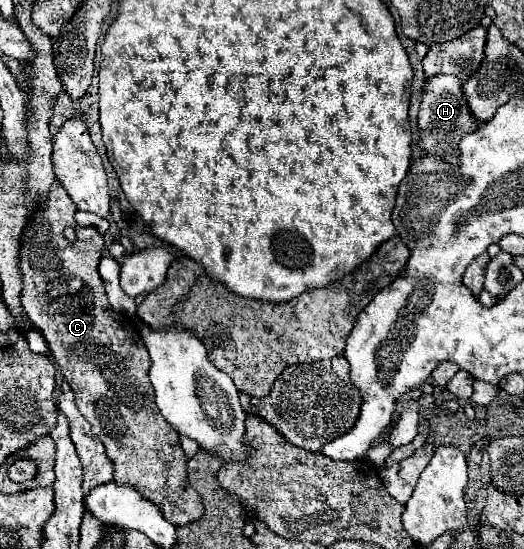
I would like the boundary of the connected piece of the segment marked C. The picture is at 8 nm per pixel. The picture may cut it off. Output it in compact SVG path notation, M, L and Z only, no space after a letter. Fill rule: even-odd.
M58 181L52 183L52 187L48 189L46 193L46 199L42 203L36 205L32 217L28 217L26 221L26 227L22 231L22 239L20 239L20 275L22 275L22 293L20 293L20 301L22 301L22 309L26 313L26 317L34 323L36 329L40 329L40 333L44 335L52 355L54 355L54 361L56 365L60 367L66 383L72 387L74 391L74 399L76 399L76 407L80 409L80 413L88 419L88 423L92 425L92 433L104 443L106 447L106 453L108 457L114 461L114 481L118 485L130 485L134 489L138 489L146 499L150 499L152 503L156 503L160 507L160 511L164 513L164 517L172 523L172 525L186 525L188 521L198 521L202 515L204 515L204 505L200 501L200 495L192 489L192 485L188 485L188 475L186 475L186 463L188 463L188 457L184 455L184 449L180 445L180 439L178 439L178 433L168 427L168 421L164 421L164 417L160 415L160 411L156 409L156 403L154 403L154 389L150 385L150 379L148 379L148 369L150 369L150 355L140 339L140 333L138 329L134 329L134 321L130 317L126 317L124 313L120 311L114 311L106 299L106 291L104 291L104 283L100 279L100 273L98 273L98 261L106 249L106 243L104 243L104 235L94 229L94 227L78 227L76 221L74 221L74 213L76 213L76 205L72 205L72 199L68 197L68 193L64 193L62 185ZM66 227L74 227L76 229L76 243L70 243L66 237L64 237L64 229Z

